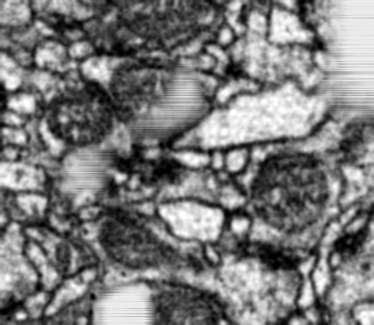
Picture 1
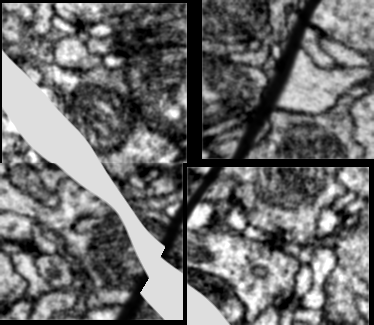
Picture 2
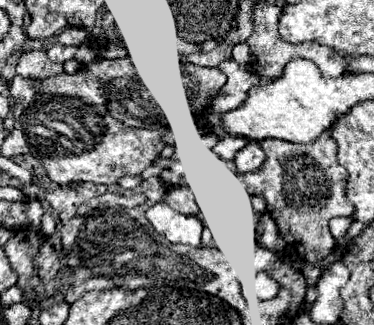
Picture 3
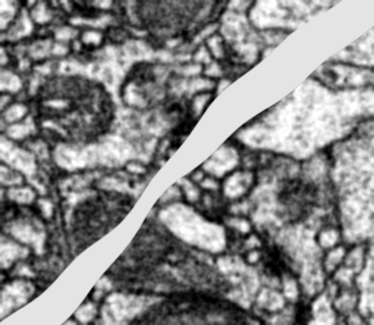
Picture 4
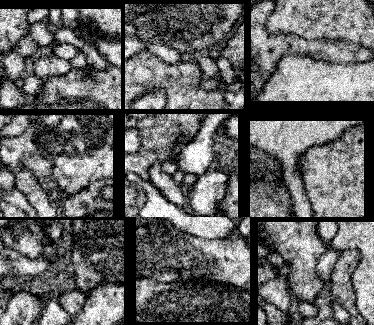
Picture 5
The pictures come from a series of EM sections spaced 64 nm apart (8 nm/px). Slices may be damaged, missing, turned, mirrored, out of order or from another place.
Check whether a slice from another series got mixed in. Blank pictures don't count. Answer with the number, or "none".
none

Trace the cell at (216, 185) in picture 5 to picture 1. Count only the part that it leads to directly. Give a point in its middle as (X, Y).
(237, 159)

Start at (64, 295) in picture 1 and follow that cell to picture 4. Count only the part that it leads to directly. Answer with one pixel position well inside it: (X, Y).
(15, 294)

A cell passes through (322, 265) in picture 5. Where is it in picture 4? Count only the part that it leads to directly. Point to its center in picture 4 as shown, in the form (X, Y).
(336, 257)

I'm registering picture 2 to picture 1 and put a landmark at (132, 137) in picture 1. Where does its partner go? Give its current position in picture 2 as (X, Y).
(149, 142)

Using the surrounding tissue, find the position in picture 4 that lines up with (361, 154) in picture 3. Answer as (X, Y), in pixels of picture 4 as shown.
(362, 168)

